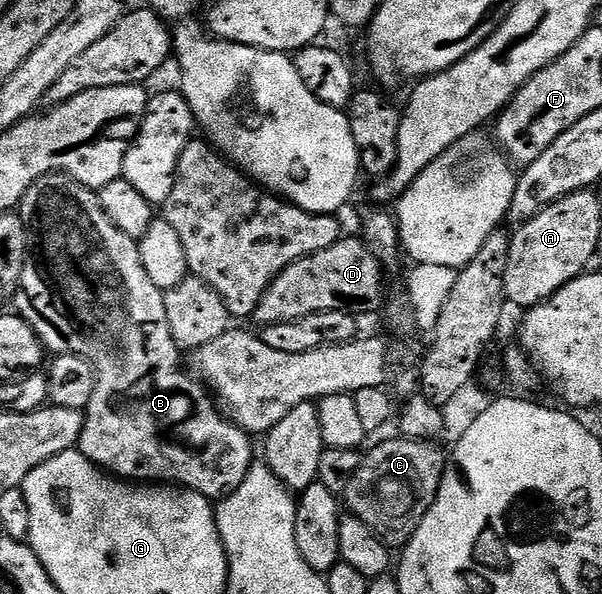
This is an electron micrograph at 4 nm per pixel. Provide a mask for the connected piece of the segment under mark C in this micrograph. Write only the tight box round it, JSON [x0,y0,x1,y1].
[344,438,448,545]

